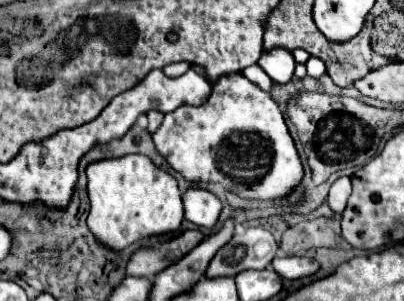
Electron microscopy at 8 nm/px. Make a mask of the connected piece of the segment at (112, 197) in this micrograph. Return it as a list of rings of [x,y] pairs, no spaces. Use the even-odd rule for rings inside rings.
[[[126,155],[120,159],[98,161],[86,169],[90,215],[86,219],[88,229],[102,247],[110,251],[124,251],[126,247],[180,229],[184,221],[182,195],[176,179],[158,169],[144,155]]]

